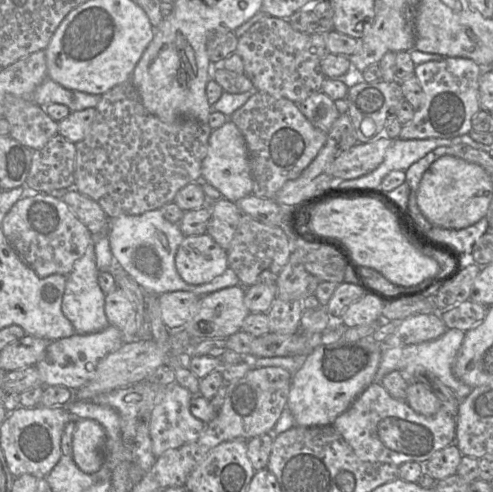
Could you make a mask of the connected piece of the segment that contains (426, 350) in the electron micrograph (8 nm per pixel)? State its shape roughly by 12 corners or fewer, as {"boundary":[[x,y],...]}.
{"boundary":[[464,331],[395,348],[382,346],[373,382],[394,370],[430,372],[462,400],[473,388],[452,366]]}

